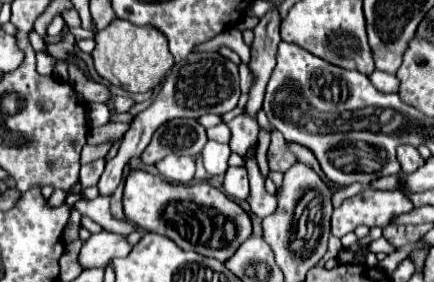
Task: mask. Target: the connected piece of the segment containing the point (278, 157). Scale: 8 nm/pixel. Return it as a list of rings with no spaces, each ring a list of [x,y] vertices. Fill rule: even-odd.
[[[272,130],[272,142],[270,142],[270,148],[268,148],[266,156],[268,156],[270,170],[282,172],[282,174],[284,174],[284,170],[288,170],[296,162],[300,162],[296,158],[296,154],[286,146],[286,140],[278,130]]]

